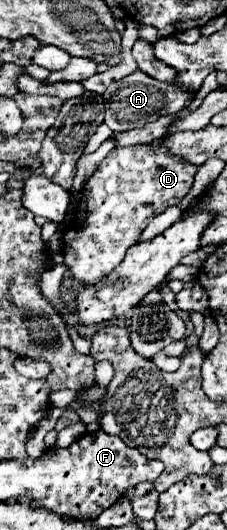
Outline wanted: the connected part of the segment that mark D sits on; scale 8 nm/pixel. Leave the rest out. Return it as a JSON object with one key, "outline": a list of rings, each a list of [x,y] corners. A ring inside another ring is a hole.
{"outline":[[[162,140],[114,148],[80,192],[76,218],[64,234],[64,264],[80,284],[94,284],[108,276],[126,250],[138,242],[150,220],[168,206],[178,204],[192,188],[198,168],[168,154]]]}

